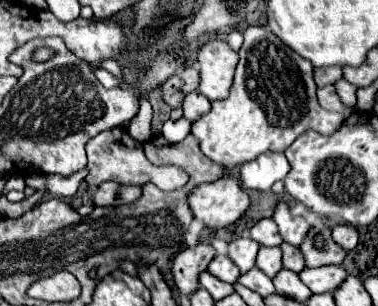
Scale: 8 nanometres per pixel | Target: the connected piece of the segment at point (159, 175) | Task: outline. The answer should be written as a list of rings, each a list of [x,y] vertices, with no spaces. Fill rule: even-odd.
[[[112,128],[108,132],[102,132],[98,136],[94,136],[88,144],[86,144],[86,154],[88,154],[88,178],[86,184],[102,184],[106,180],[118,182],[118,184],[134,184],[134,186],[144,186],[148,182],[156,184],[160,190],[178,190],[188,182],[188,174],[182,168],[174,166],[154,166],[148,162],[148,158],[144,156],[144,144],[136,142],[134,138],[130,138],[128,132],[120,130],[120,128]]]

